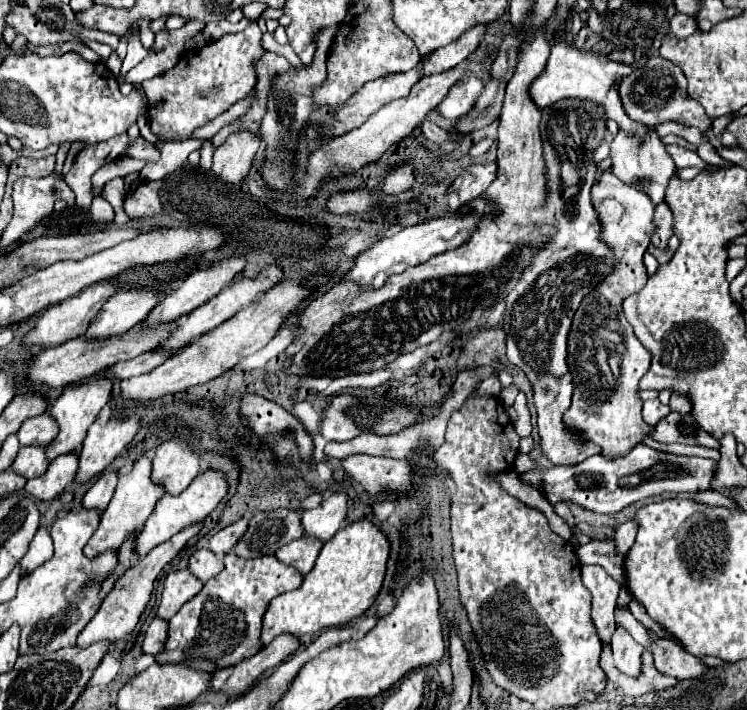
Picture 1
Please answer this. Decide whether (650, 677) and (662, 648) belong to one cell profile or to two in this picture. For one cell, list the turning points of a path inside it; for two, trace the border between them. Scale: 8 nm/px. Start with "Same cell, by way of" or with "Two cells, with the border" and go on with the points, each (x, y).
Two cells, with the border (648, 647), (651, 653), (653, 653), (653, 661), (655, 667), (662, 674), (674, 677), (676, 680), (678, 680)

